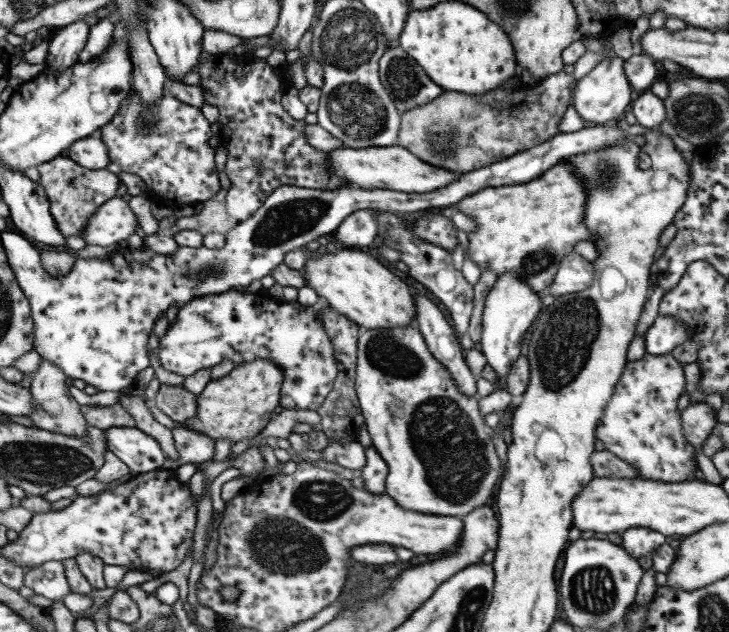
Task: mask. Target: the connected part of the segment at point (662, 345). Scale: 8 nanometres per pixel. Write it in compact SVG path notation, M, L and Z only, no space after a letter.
M658 315L654 323L645 332L646 353L656 356L671 354L671 352L684 342L688 341L688 325L672 315Z

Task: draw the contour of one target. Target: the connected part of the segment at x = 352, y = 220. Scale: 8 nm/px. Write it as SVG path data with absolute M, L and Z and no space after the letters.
M360 209L353 212L335 232L328 235L338 247L348 247L348 249L358 249L363 246L371 247L376 243L378 234L378 215L374 209Z

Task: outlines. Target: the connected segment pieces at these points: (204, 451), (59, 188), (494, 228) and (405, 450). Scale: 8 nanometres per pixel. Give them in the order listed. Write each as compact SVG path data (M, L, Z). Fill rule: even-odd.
M184 425L172 427L174 446L180 455L180 464L201 463L214 458L215 442L212 437Z
M60 154L54 159L37 166L40 181L44 187L46 196L50 202L50 213L60 230L60 234L68 240L68 236L82 237L86 230L86 220L102 206L104 202L116 197L122 183L116 173L103 168L90 170L78 165L78 163L65 154Z
M565 160L544 171L538 178L525 183L486 187L478 192L462 198L460 202L452 204L454 211L470 215L470 220L476 221L478 228L468 234L468 255L480 267L481 271L490 268L497 277L502 274L514 274L522 281L526 281L534 291L544 292L550 282L554 280L561 266L562 260L570 253L574 253L574 246L582 240L594 240L594 233L584 222L584 204L586 191L584 179L572 171L572 165Z
M415 325L363 329L357 342L355 389L371 444L389 469L386 495L402 509L440 517L464 517L495 497L505 474L490 430L480 414L478 397L460 391L446 366L428 350Z

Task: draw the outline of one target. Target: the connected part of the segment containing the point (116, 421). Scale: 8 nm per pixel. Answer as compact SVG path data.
M118 402L109 407L98 405L82 405L82 414L90 427L106 430L112 427L136 427L134 418L128 410Z

